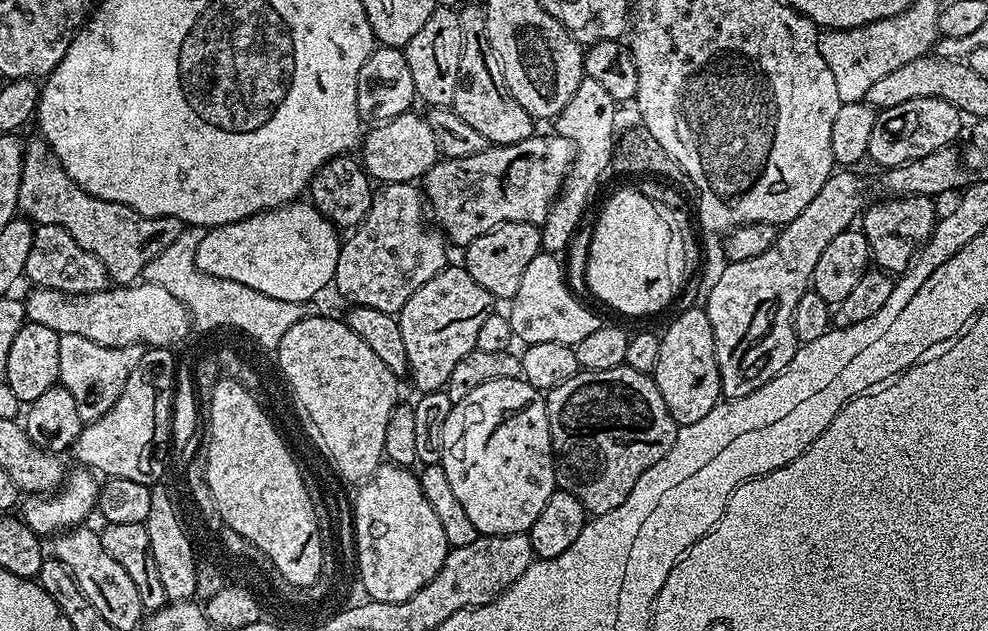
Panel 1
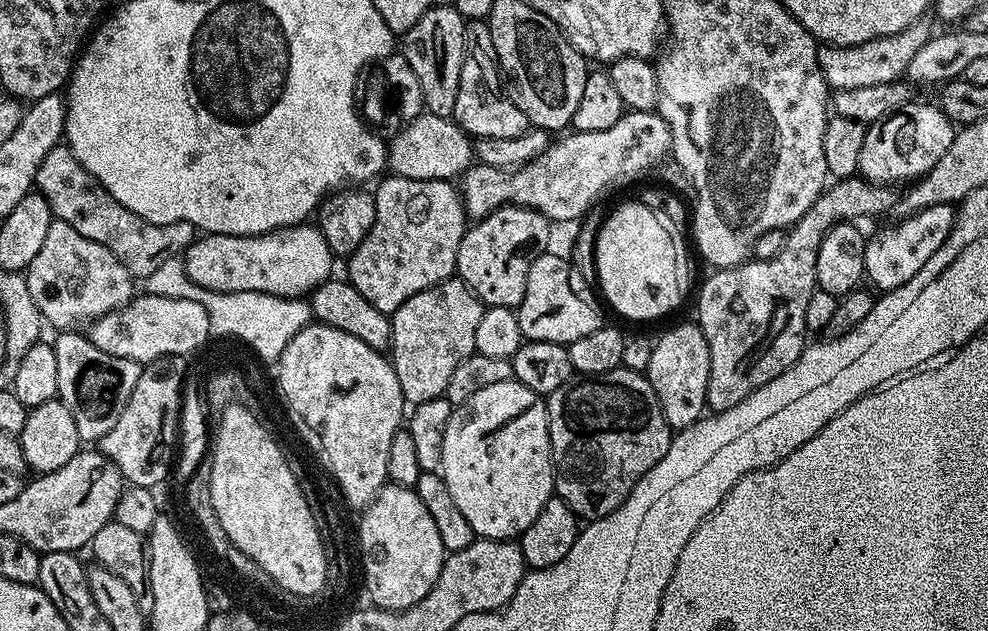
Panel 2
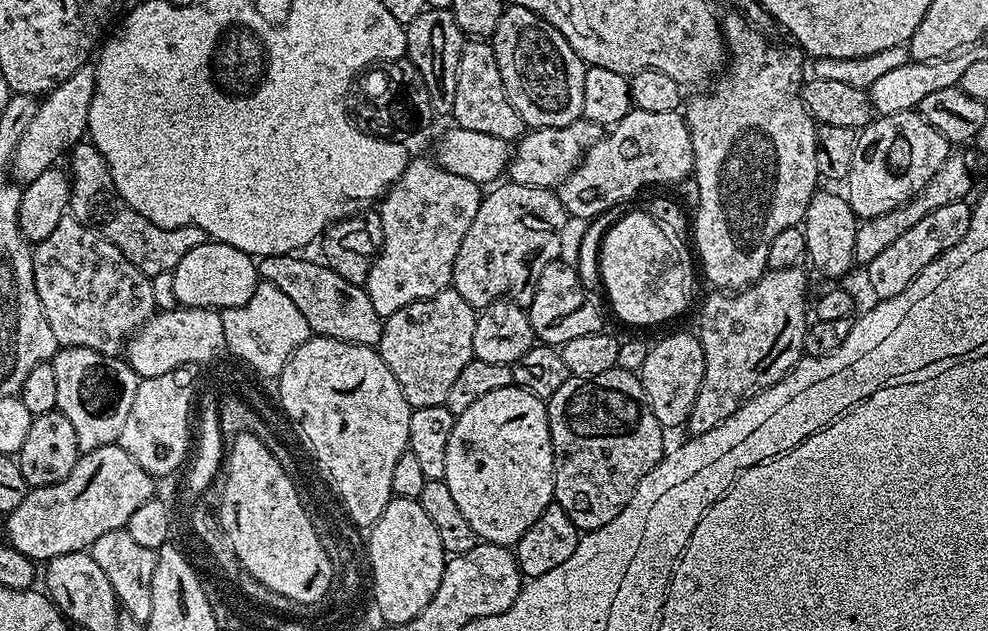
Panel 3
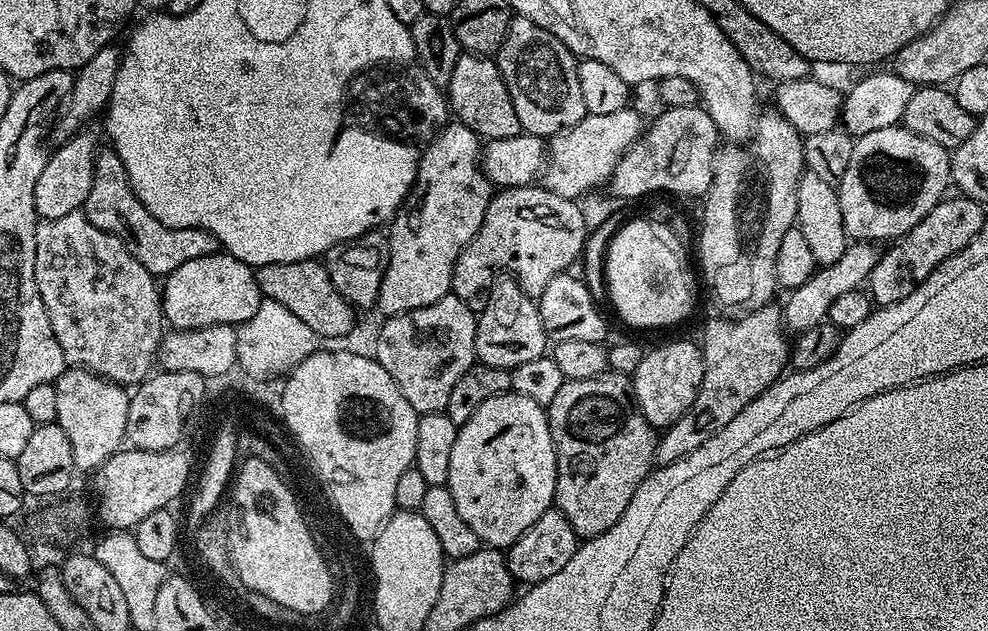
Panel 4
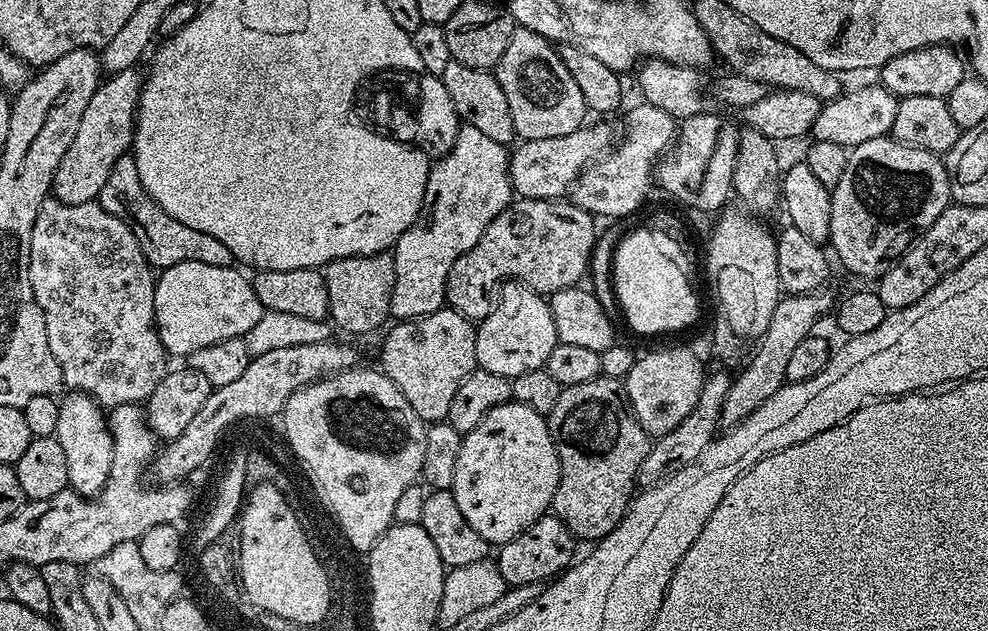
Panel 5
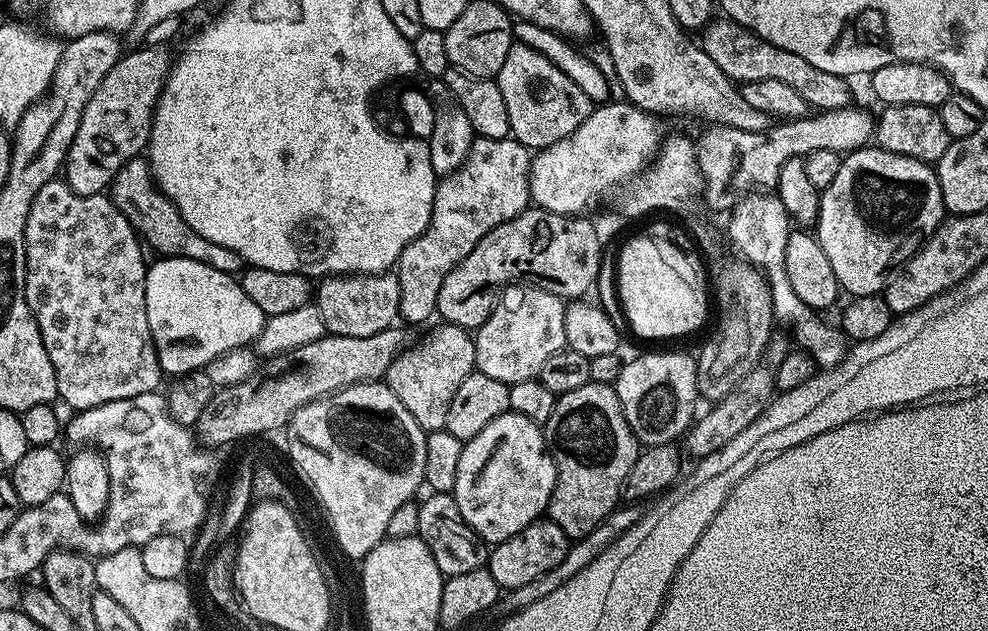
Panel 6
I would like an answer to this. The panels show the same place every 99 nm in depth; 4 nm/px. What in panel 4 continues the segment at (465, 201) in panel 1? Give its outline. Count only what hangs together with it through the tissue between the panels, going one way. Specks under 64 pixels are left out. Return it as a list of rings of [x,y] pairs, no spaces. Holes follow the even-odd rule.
[[[704,107],[664,108],[652,125],[645,127],[637,140],[624,152],[610,181],[616,196],[632,200],[647,192],[673,192],[676,196],[703,197],[712,181],[712,167],[718,151],[714,118]]]

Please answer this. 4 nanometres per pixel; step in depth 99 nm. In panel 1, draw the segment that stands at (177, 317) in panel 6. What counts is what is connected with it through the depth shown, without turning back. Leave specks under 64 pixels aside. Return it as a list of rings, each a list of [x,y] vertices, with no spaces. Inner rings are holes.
[[[293,202],[221,228],[207,229],[196,247],[196,265],[214,278],[242,282],[242,286],[270,294],[270,298],[306,304],[315,301],[315,296],[335,281],[341,243],[336,225],[314,205]]]

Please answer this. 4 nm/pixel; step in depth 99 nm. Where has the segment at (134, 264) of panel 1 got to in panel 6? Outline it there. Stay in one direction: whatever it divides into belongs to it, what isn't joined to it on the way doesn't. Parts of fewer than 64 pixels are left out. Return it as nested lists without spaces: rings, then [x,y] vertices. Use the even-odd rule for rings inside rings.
[[[143,155],[132,157],[126,162],[126,166],[122,166],[122,170],[118,170],[118,174],[112,179],[110,199],[120,209],[120,213],[132,221],[149,249],[157,248],[157,253],[160,254],[194,258],[198,262],[206,262],[206,266],[214,266],[214,270],[233,274],[245,267],[245,260],[237,252],[220,246],[218,242],[210,242],[210,238],[202,238],[198,230],[188,225],[186,218],[176,209],[175,202],[160,191],[156,177],[152,174],[152,165]]]

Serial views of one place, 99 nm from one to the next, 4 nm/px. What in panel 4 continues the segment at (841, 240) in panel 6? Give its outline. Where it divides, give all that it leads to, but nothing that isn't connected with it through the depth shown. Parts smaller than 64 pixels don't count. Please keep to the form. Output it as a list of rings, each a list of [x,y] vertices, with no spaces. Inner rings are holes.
[[[897,126],[856,140],[850,166],[838,176],[842,222],[849,241],[895,242],[945,199],[952,178],[949,149]]]

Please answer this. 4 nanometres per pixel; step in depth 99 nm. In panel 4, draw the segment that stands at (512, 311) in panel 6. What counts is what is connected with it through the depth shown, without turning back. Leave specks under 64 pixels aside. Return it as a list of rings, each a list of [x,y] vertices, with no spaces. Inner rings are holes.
[[[511,278],[497,279],[488,289],[483,304],[484,309],[479,309],[476,322],[476,359],[479,363],[511,370],[517,368],[522,362],[530,362],[530,358],[545,355],[550,344],[550,337],[542,326],[540,309],[537,301],[526,295],[517,280]]]

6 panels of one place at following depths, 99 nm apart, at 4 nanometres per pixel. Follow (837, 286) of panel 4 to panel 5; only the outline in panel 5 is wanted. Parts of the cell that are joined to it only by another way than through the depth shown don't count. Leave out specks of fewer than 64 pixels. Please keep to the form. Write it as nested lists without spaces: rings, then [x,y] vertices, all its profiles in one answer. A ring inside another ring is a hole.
[[[823,288],[819,292],[808,292],[806,295],[781,297],[778,306],[774,308],[766,334],[761,336],[758,342],[756,354],[740,376],[737,375],[733,379],[732,386],[727,392],[727,398],[720,411],[720,423],[723,427],[735,426],[746,419],[786,382],[785,374],[791,352],[795,351],[795,347],[803,338],[813,333],[816,322],[827,313],[829,315],[835,307],[836,297],[834,298],[829,290]]]

